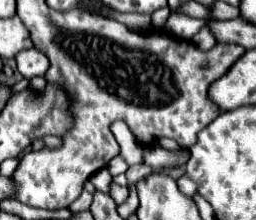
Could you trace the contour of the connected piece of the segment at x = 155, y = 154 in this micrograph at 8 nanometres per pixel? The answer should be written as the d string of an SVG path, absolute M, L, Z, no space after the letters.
M153 145L153 147L143 149L143 163L147 163L151 169L181 167L187 163L187 155L189 155L187 149L167 151L167 149L161 149L159 145Z

